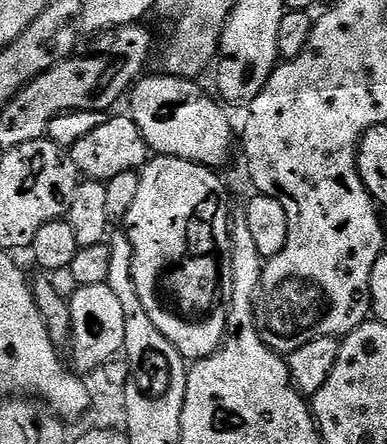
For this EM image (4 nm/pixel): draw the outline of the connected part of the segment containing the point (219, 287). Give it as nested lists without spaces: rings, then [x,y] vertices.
[[[153,156],[143,169],[139,170],[140,182],[138,183],[138,196],[134,199],[130,211],[123,219],[122,225],[130,239],[130,247],[134,249],[134,287],[138,287],[138,299],[142,299],[142,307],[146,307],[146,315],[154,322],[154,327],[174,343],[174,347],[189,362],[195,363],[201,357],[208,357],[212,353],[217,353],[224,343],[228,331],[228,306],[230,304],[230,208],[228,209],[228,189],[224,186],[224,181],[219,176],[217,170],[208,169],[205,165],[199,165],[186,159],[177,157]]]

